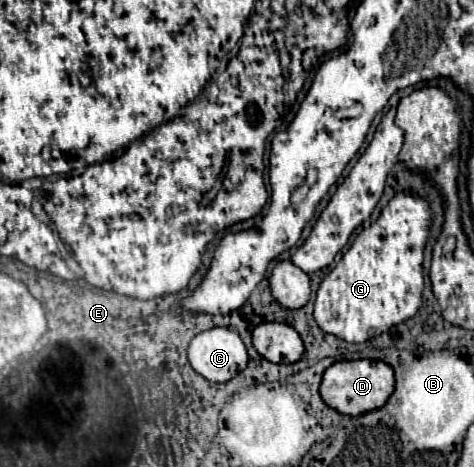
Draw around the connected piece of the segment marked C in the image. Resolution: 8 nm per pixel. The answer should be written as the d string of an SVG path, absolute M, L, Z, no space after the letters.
M210 328L192 338L188 360L206 380L228 382L248 366L248 352L236 330Z

